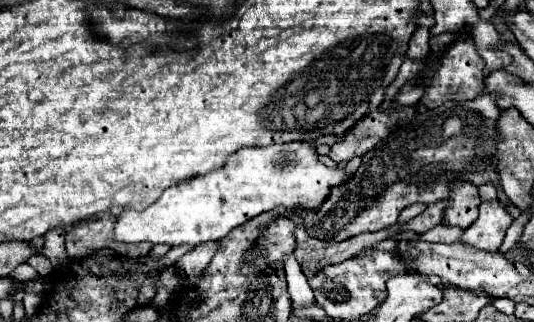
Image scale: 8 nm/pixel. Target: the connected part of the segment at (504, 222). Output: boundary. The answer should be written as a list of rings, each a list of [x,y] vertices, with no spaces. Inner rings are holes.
[[[499,201],[481,203],[479,207],[479,219],[463,231],[461,243],[469,243],[471,247],[497,253],[507,227],[513,223],[513,217],[507,215],[505,207]]]

